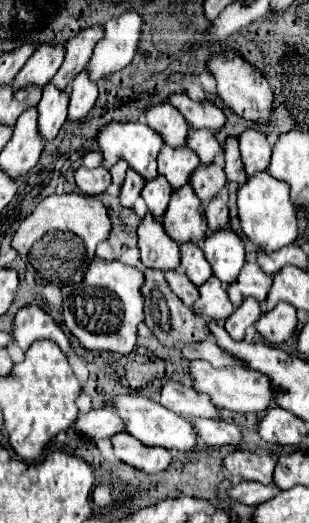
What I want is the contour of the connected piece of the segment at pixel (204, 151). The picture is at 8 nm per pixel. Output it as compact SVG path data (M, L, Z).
M190 130L188 148L192 148L200 156L202 164L212 164L214 158L222 152L222 146L208 130Z

